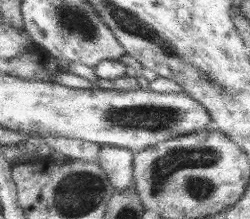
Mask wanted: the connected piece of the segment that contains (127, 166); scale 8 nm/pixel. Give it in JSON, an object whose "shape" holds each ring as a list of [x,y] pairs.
{"shape":[[[101,147],[98,163],[107,174],[111,185],[115,190],[126,190],[133,186],[133,151],[126,148]]]}

